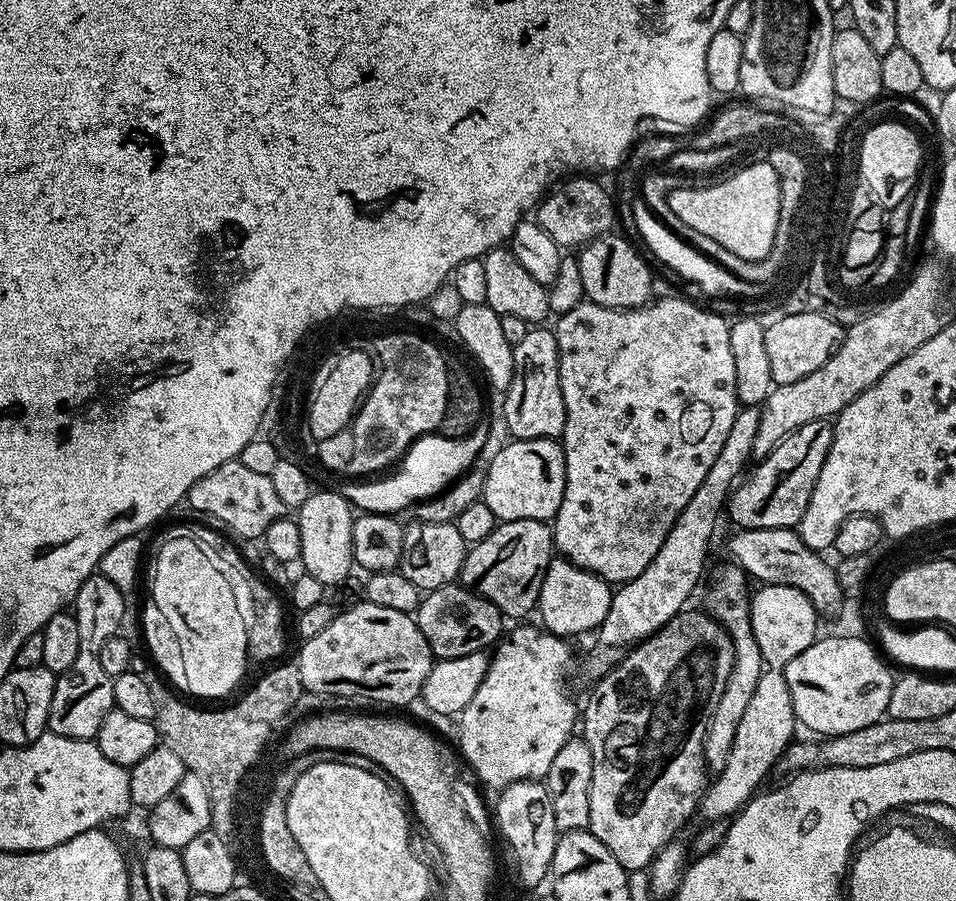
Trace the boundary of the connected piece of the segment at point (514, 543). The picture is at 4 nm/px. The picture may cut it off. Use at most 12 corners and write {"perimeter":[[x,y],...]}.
{"perimeter":[[543,520],[471,545],[459,583],[505,617],[536,608],[554,558]]}

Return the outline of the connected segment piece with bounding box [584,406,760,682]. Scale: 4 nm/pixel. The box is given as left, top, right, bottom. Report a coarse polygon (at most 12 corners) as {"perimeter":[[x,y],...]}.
{"perimeter":[[759,407],[737,411],[654,562],[613,591],[584,660],[595,682],[679,612],[753,459]]}

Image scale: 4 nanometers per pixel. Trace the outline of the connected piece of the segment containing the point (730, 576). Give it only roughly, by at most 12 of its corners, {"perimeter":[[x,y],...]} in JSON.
{"perimeter":[[727,562],[703,607],[728,631],[734,666],[704,735],[709,773],[726,770],[738,722],[766,670],[751,628],[750,577]]}

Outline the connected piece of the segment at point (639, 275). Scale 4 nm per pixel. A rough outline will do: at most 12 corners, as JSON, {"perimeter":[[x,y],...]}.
{"perimeter":[[599,236],[579,249],[584,295],[642,308],[652,272],[628,240]]}

